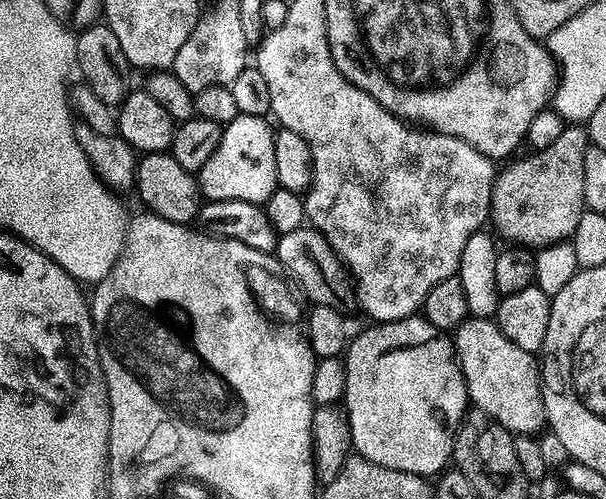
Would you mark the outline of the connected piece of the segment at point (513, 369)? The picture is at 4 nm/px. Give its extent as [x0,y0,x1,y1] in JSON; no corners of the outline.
[452,318,547,436]

